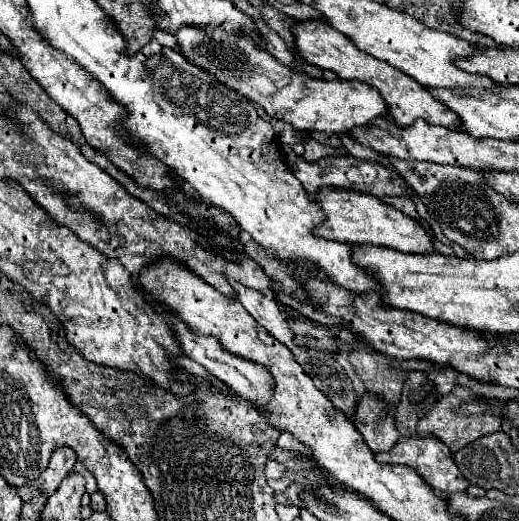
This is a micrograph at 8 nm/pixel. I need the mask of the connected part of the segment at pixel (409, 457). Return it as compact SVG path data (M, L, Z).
M417 435L401 437L393 445L393 449L389 449L387 453L377 453L377 461L381 461L381 463L401 463L401 465L415 469L425 479L425 483L429 483L439 493L455 493L455 491L465 491L469 487L469 481L457 469L449 447L443 441L437 441L437 437L417 437Z

